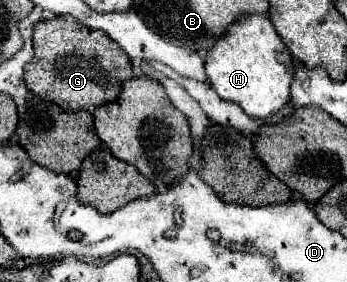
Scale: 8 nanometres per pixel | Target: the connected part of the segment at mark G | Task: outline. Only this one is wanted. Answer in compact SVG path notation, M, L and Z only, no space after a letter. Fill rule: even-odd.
M72 17L40 21L34 29L34 59L26 69L26 87L68 111L88 109L116 101L122 85L134 77L128 55L104 31L94 31Z

